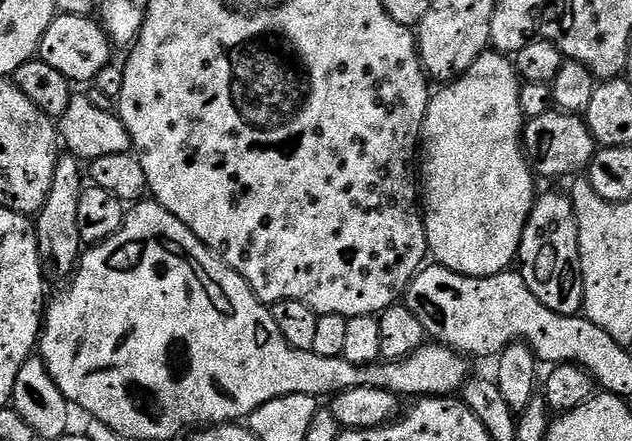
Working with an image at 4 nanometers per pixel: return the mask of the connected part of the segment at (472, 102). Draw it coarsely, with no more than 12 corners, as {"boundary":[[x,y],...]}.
{"boundary":[[488,49],[432,94],[421,210],[438,266],[516,262],[537,198],[521,80]]}

